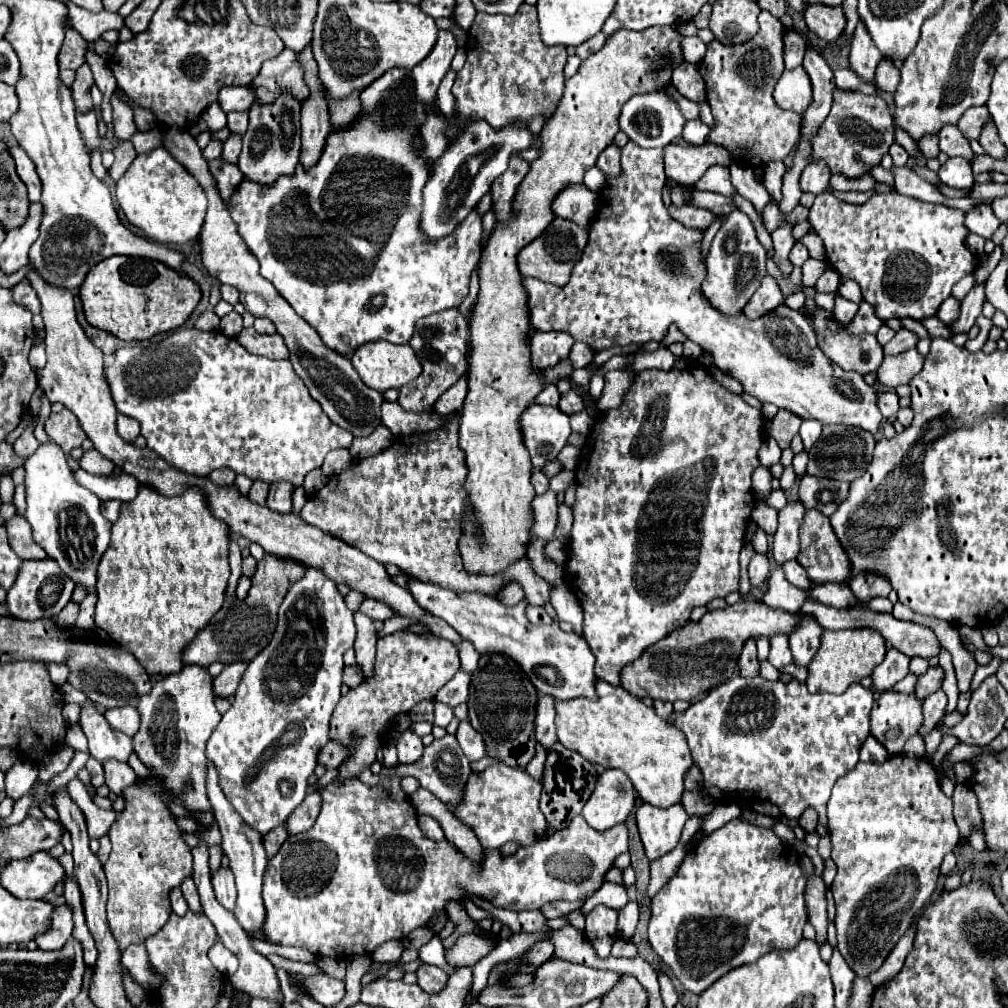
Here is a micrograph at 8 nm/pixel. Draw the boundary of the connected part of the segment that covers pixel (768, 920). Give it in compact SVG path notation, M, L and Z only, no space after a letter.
M736 818L732 822L728 822L726 826L718 828L716 832L708 834L704 840L700 840L696 844L696 848L692 848L684 862L680 864L678 872L670 878L670 882L652 898L652 918L648 924L648 940L652 944L652 948L656 950L656 954L660 956L660 960L672 970L672 974L682 982L682 986L694 994L702 994L708 986L712 986L720 976L724 976L726 972L730 972L732 968L738 968L742 964L750 964L756 962L760 956L764 956L766 952L770 952L772 948L794 948L800 940L802 940L802 928L808 920L806 916L806 906L804 906L804 886L806 886L806 878L800 872L798 866L798 858L794 856L794 860L788 860L788 848L786 844L774 834L774 830L768 828L760 828L744 818Z

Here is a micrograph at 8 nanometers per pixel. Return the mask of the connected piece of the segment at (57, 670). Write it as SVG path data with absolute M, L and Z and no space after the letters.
M48 664L48 672L50 672L50 678L56 686L62 686L68 682L68 676L70 676L70 670L66 664Z

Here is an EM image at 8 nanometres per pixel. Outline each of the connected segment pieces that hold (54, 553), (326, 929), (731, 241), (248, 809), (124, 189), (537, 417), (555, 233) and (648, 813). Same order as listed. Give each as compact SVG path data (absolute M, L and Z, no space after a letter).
M40 442L36 452L24 462L26 484L26 520L34 530L34 540L54 558L62 572L72 576L76 584L84 584L88 592L96 584L96 568L110 542L110 522L100 514L100 500L88 488L80 486L68 466L68 456L56 442Z
M394 778L390 780L390 790L388 790L388 784L386 780L380 782L378 786L366 786L362 784L360 780L348 780L344 784L330 784L328 788L324 788L324 802L322 802L322 810L320 810L320 816L316 820L316 824L312 826L312 830L308 832L302 832L302 834L296 834L296 836L290 836L282 848L278 850L276 856L270 858L268 862L268 868L264 874L264 890L262 890L262 898L264 898L264 906L268 908L268 924L264 924L264 930L268 932L268 936L272 936L272 940L276 940L278 944L282 946L298 946L298 948L308 948L312 954L320 954L320 956L354 956L354 954L370 954L376 946L388 942L388 940L402 940L406 938L412 930L420 928L420 926L426 926L426 922L430 920L430 916L434 914L436 908L444 908L444 902L448 898L462 898L464 892L472 892L480 898L486 898L488 902L500 906L500 908L506 908L506 910L534 910L534 908L542 908L544 904L548 902L556 902L556 900L568 900L568 902L574 902L574 900L582 900L582 898L590 898L594 896L602 884L606 882L604 876L606 872L614 866L614 858L620 856L622 852L628 852L628 830L624 824L618 824L618 826L612 826L604 832L598 832L594 828L590 828L584 820L584 816L576 816L572 818L570 826L562 828L562 830L556 830L552 836L544 838L540 844L532 844L531 846L521 847L512 856L506 856L506 860L500 856L500 850L492 850L488 852L486 850L486 860L482 866L472 866L472 862L460 854L456 850L456 846L452 846L448 840L442 840L442 842L434 842L430 838L426 838L422 834L422 830L418 828L418 820L416 820L416 810L414 806L408 802L408 796L402 792L400 788L400 780Z
M734 210L726 216L712 240L710 252L706 256L706 268L708 276L702 284L702 292L708 296L708 300L712 300L712 306L720 308L722 312L742 310L766 274L766 250L758 242L754 224L744 212Z
M308 568L304 578L292 584L288 596L284 596L278 612L278 626L270 644L248 664L228 712L222 716L206 744L206 758L218 770L224 796L250 828L266 834L284 824L308 794L308 778L314 774L318 750L330 740L330 720L334 706L340 700L342 656L354 646L354 640L354 612L348 610L332 580L320 570Z
M154 148L148 154L136 156L116 184L116 200L128 222L140 228L148 240L172 248L180 248L200 234L208 210L208 200L200 184L166 148Z
M540 404L528 406L522 428L534 468L542 468L546 460L554 460L572 432L568 416L560 408Z
M554 220L550 228L546 228L544 234L540 234L534 242L530 242L526 248L520 250L518 254L518 268L522 272L522 276L530 276L530 278L538 278L542 282L550 282L556 286L564 286L570 278L572 266L576 264L576 260L580 258L582 250L584 250L584 242L588 242L588 234L586 230L574 226L574 224L566 224L562 226L562 220Z
M644 802L638 808L636 822L648 860L662 858L664 854L672 852L678 846L686 820L688 814L684 812L682 804L674 804L670 808L658 808Z

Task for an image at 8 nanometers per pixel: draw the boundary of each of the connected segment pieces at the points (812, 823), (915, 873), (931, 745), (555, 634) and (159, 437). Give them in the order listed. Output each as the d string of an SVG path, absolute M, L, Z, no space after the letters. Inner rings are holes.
M806 808L804 810L804 816L800 816L800 826L806 830L806 832L812 832L812 830L816 830L816 826L818 826L818 814L816 814L816 810L814 808Z
M896 754L886 762L858 762L854 770L836 780L828 800L828 834L832 840L832 860L838 866L830 886L836 900L838 950L856 972L870 976L876 972L896 942L912 926L916 914L928 904L936 890L942 858L954 852L960 832L952 816L952 800L940 788L934 764L922 758Z
M934 728L934 730L924 738L924 742L926 742L926 754L932 756L932 754L938 750L940 742L942 742L942 734L940 734L940 730Z
M410 578L408 590L416 598L416 602L426 608L430 614L446 620L464 640L470 640L480 654L502 654L514 660L530 678L540 694L550 694L556 700L570 700L570 698L596 698L592 690L594 676L594 654L586 640L574 632L562 632L558 624L552 626L534 626L526 618L527 599L523 599L518 606L504 606L498 598L486 594L472 594L472 592L452 592L440 590L434 584L424 584L420 580ZM550 666L556 670L558 680L548 682L542 676L542 668Z
M178 328L174 330L172 334L168 334L166 338L158 340L158 342L152 342L152 344L128 344L124 348L120 348L116 352L116 360L114 364L106 366L106 376L110 380L110 390L112 390L112 398L116 402L116 408L138 420L140 422L140 428L142 428L142 436L146 438L148 442L148 448L154 450L162 460L166 460L170 466L186 472L186 474L192 474L192 476L200 476L200 478L206 478L212 470L216 468L232 468L236 474L244 474L252 480L262 480L266 484L272 484L272 482L278 482L278 480L284 480L284 482L290 482L292 486L302 486L304 482L304 476L314 470L314 468L320 468L322 462L324 462L324 456L330 452L330 450L336 450L336 448L350 448L352 444L352 432L340 428L338 424L334 424L328 416L324 416L324 410L322 406L310 396L306 384L300 380L300 376L294 372L290 360L270 360L270 358L264 358L264 356L256 356L256 354L250 354L236 338L230 338L226 334L222 334L220 330L210 330L210 332L204 332L204 330L198 330L198 328Z

